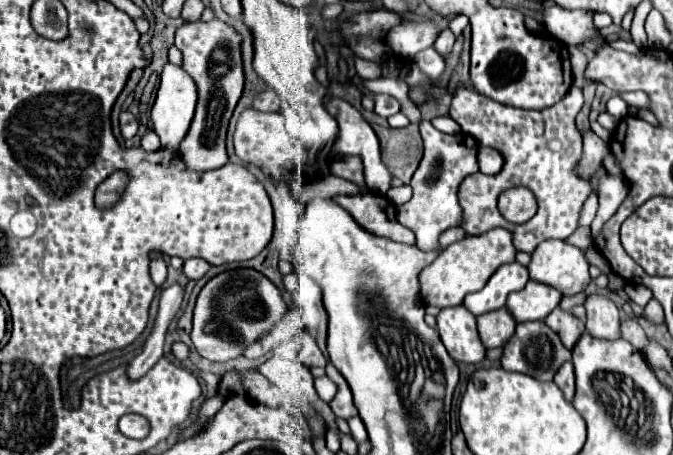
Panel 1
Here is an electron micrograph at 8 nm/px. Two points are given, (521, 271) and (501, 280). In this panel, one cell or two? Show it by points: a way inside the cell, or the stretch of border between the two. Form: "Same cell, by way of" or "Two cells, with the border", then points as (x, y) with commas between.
Same cell, by way of (523, 279)

